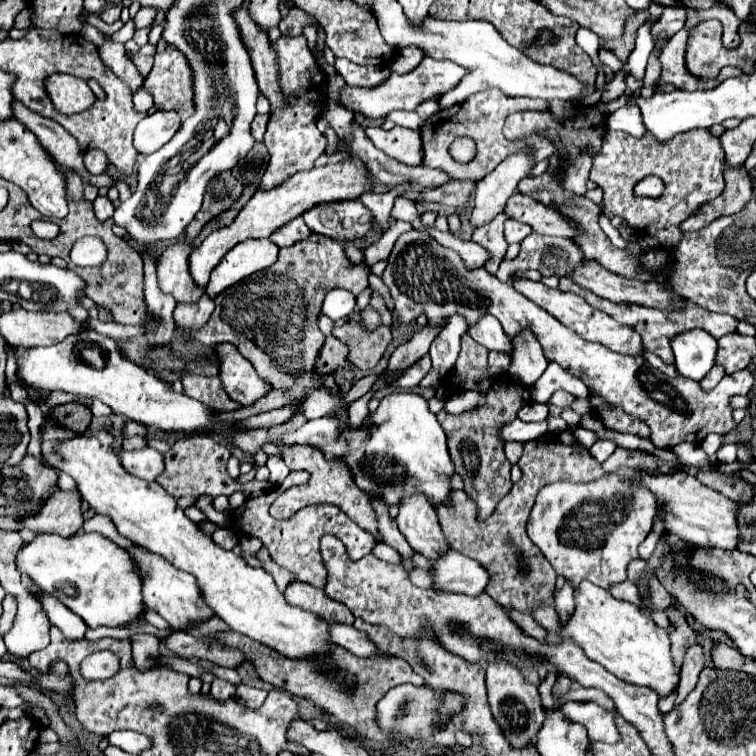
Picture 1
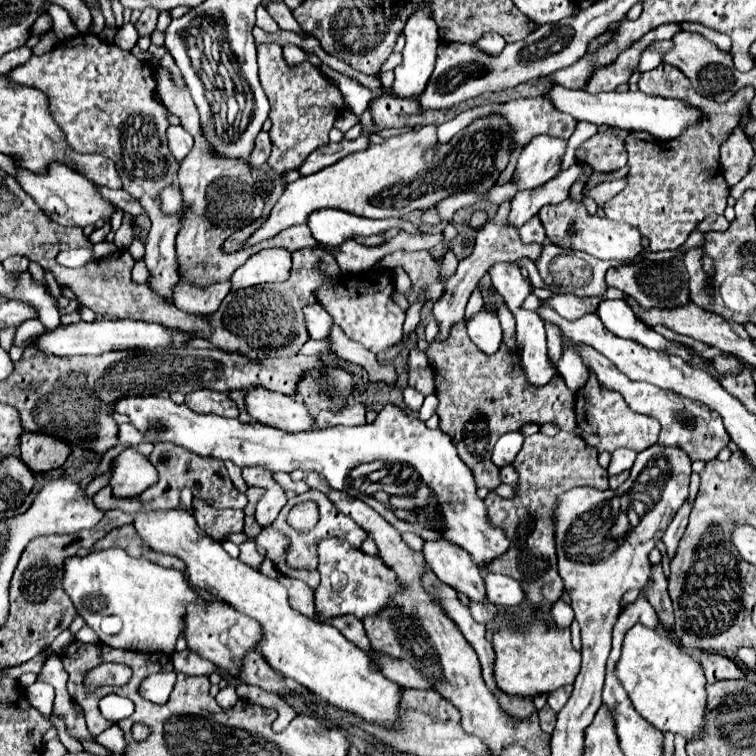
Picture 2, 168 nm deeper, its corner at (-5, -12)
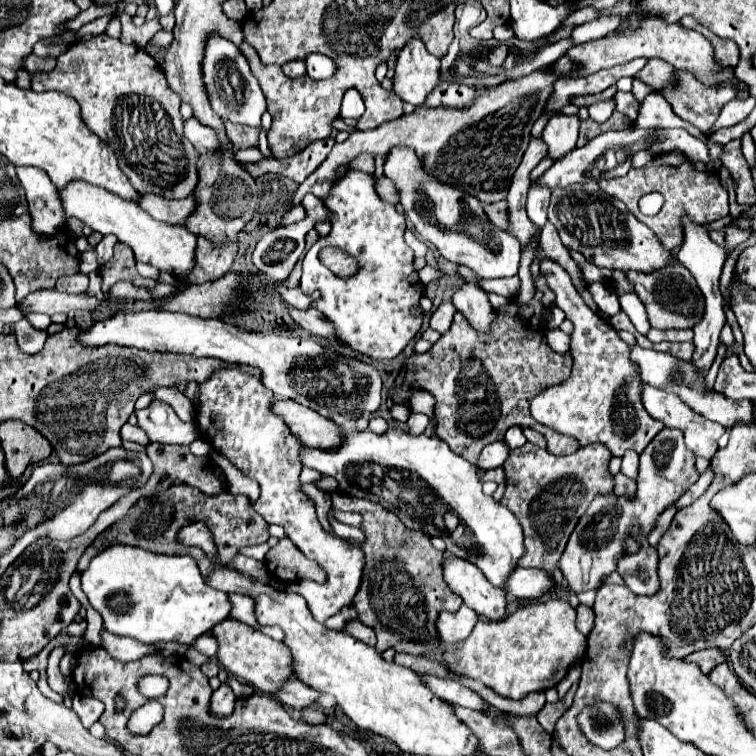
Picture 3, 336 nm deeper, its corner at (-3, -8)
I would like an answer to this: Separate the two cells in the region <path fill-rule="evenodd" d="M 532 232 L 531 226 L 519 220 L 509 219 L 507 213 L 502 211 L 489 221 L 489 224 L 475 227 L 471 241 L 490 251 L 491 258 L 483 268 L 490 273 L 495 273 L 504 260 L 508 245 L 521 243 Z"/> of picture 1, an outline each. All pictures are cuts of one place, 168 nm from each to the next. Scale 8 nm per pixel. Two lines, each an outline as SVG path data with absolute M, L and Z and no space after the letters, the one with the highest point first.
M502 211L492 221L489 221L489 224L474 228L471 241L484 246L491 253L490 260L483 266L490 273L495 273L498 270L502 260L504 260L506 248L508 248L504 234L504 224L507 223L508 219L507 213Z
M508 219L507 223L504 224L504 234L508 245L521 243L532 232L533 229L531 226L519 220Z

